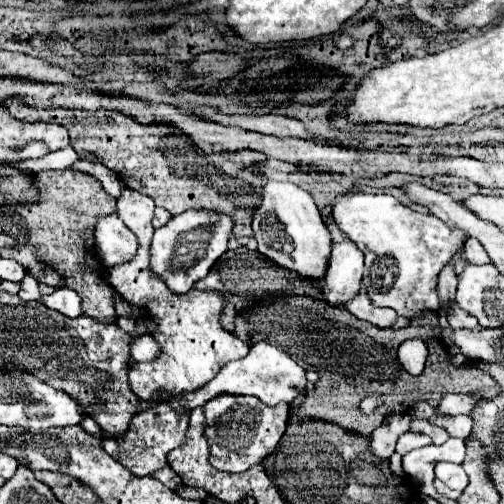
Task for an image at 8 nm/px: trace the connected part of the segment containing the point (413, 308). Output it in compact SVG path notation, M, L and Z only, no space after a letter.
M348 192L344 196L338 196L336 206L332 210L332 218L338 224L338 228L358 246L358 250L366 258L362 284L374 306L392 308L408 320L440 310L440 298L436 290L438 274L452 260L458 248L466 242L468 234L464 230L446 226L440 218L434 218L434 214L414 212L408 206L402 206L394 196L388 196L388 194L350 194Z

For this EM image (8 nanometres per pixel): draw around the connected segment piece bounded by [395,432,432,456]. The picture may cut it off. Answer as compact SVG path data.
M406 432L406 434L402 434L402 436L400 436L400 440L398 440L396 444L395 451L404 456L404 454L410 452L410 450L414 448L425 447L430 444L432 444L432 440L430 440L430 438L420 436L420 434L414 434L414 432Z

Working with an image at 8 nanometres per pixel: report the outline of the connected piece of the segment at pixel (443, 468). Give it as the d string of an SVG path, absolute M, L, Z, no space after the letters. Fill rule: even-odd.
M438 462L436 478L440 478L452 490L464 490L468 484L468 474L464 472L464 468L452 462Z

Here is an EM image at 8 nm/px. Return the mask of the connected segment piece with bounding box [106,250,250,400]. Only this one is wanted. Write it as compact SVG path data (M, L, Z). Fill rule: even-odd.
M140 250L136 260L110 268L106 272L106 282L132 308L140 308L144 318L156 322L152 338L160 344L160 354L150 362L130 362L130 390L134 390L140 400L154 400L160 392L184 394L196 390L210 382L224 364L246 356L250 350L246 342L220 326L220 316L226 304L224 296L216 292L200 292L196 288L184 296L170 294L166 284L150 274L146 250Z

